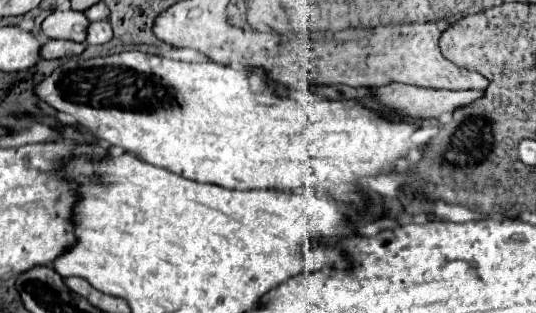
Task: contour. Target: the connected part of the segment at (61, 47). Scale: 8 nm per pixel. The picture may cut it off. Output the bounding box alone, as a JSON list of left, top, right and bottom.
[41,39,83,59]

